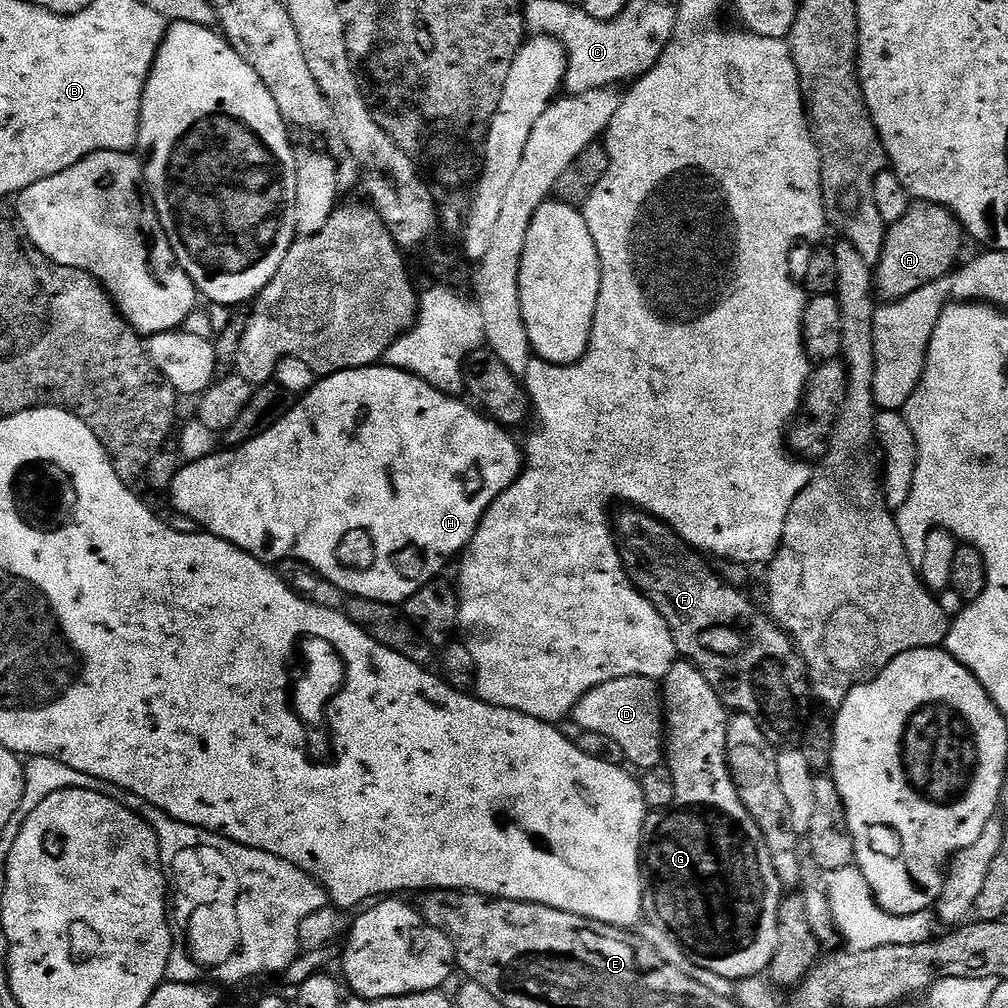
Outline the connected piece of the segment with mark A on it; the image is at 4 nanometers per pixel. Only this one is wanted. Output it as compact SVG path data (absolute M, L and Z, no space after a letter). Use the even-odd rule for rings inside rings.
M925 200L913 203L906 210L904 217L891 224L884 233L882 254L879 262L874 265L874 288L879 299L884 302L901 300L906 298L906 294L914 294L914 290L922 290L922 286L948 275L961 259L960 247L963 246L964 240L966 241L966 233L950 209Z

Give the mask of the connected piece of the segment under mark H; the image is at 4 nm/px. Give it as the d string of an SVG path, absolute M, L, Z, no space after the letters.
M373 366L370 368L355 368L354 370L342 370L333 376L325 376L317 379L316 385L311 388L309 392L305 392L303 396L299 397L293 403L292 407L288 409L282 419L274 426L270 426L270 430L266 430L262 434L258 434L258 438L254 438L250 442L241 444L239 448L228 448L227 450L217 450L212 455L202 458L201 460L193 460L185 463L180 469L176 471L176 477L172 483L172 491L170 493L170 504L173 504L175 511L190 518L203 531L207 532L209 536L217 536L226 542L230 542L238 550L242 550L246 554L250 554L255 560L263 560L265 564L272 566L277 562L299 562L306 567L311 568L313 572L317 572L322 578L326 578L330 582L334 582L334 586L338 586L340 591L347 594L349 597L357 596L358 598L366 598L373 600L379 604L394 604L397 606L403 605L404 601L409 600L410 597L419 590L422 586L433 583L437 579L436 576L448 563L455 561L457 557L463 553L467 548L468 543L474 538L474 534L478 530L478 526L482 522L482 518L486 514L489 506L501 496L507 488L520 477L520 470L522 467L522 448L516 440L512 437L513 433L505 428L503 424L497 424L495 420L484 415L483 411L477 410L471 403L463 404L462 401L455 398L446 392L439 392L435 384L418 378L413 372L404 372L401 368L390 368L387 366Z

